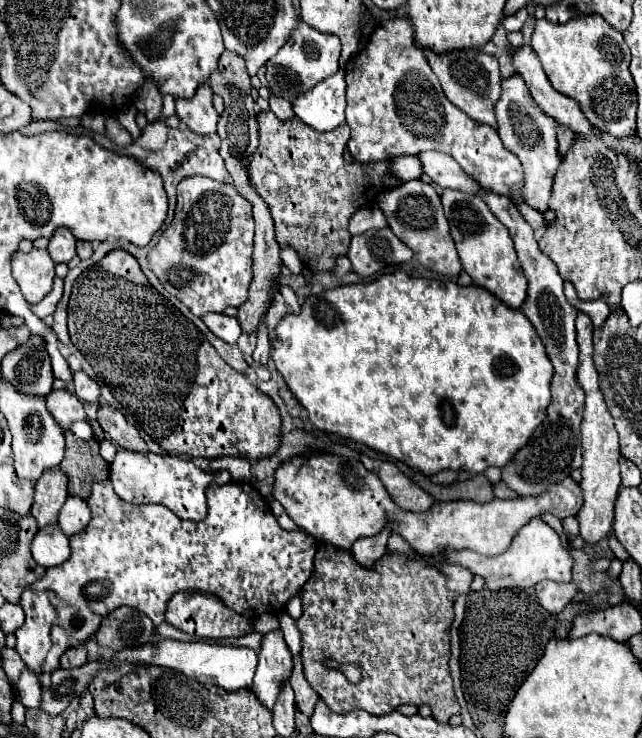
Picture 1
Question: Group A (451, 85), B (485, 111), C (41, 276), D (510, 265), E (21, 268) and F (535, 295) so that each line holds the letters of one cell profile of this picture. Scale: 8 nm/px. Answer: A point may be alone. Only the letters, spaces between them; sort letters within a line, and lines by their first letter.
A B
C E
D
F

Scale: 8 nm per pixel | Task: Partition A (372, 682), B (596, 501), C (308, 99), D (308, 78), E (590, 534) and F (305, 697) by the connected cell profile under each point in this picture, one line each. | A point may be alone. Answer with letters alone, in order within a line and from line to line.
A
B E
C
D
F

